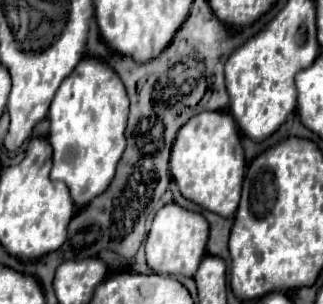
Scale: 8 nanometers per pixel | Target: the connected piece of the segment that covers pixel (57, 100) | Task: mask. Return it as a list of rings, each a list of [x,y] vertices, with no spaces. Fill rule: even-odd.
[[[84,57],[62,81],[50,105],[48,141],[54,149],[52,181],[64,181],[78,207],[94,199],[114,177],[118,159],[126,147],[128,95],[118,73],[96,57]]]

